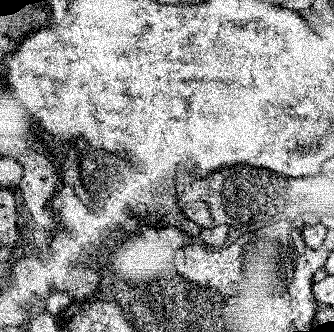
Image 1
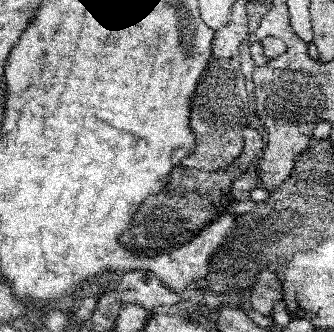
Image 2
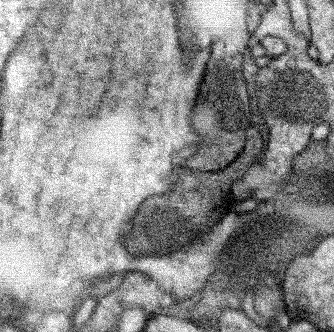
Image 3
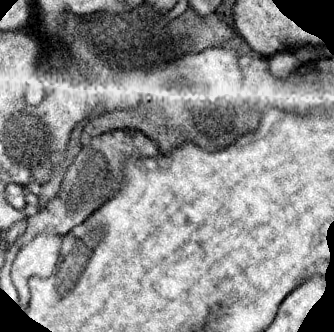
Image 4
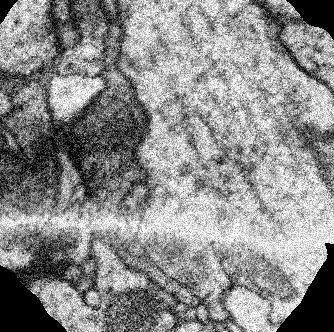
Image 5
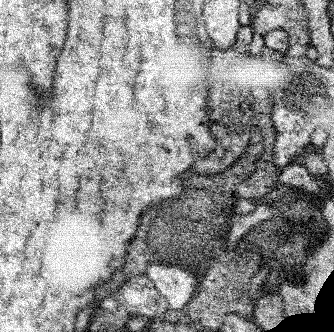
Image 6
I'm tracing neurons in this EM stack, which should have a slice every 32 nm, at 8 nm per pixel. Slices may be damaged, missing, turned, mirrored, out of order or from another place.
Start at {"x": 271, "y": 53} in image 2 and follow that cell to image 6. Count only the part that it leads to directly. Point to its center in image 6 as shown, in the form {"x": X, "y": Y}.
{"x": 278, "y": 41}

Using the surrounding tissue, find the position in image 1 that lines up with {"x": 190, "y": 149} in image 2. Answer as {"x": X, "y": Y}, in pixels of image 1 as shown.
{"x": 195, "y": 177}

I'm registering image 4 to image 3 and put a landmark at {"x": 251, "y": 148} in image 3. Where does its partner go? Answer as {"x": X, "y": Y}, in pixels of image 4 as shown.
{"x": 97, "y": 128}

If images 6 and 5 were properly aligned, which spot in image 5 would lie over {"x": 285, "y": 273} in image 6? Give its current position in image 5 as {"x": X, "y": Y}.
{"x": 1, "y": 179}

